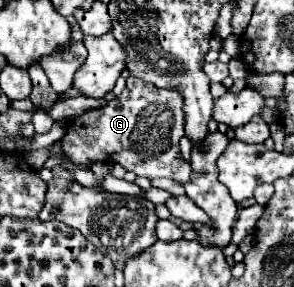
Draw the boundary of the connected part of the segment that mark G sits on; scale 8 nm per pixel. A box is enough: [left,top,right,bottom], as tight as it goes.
[62,78,190,184]

